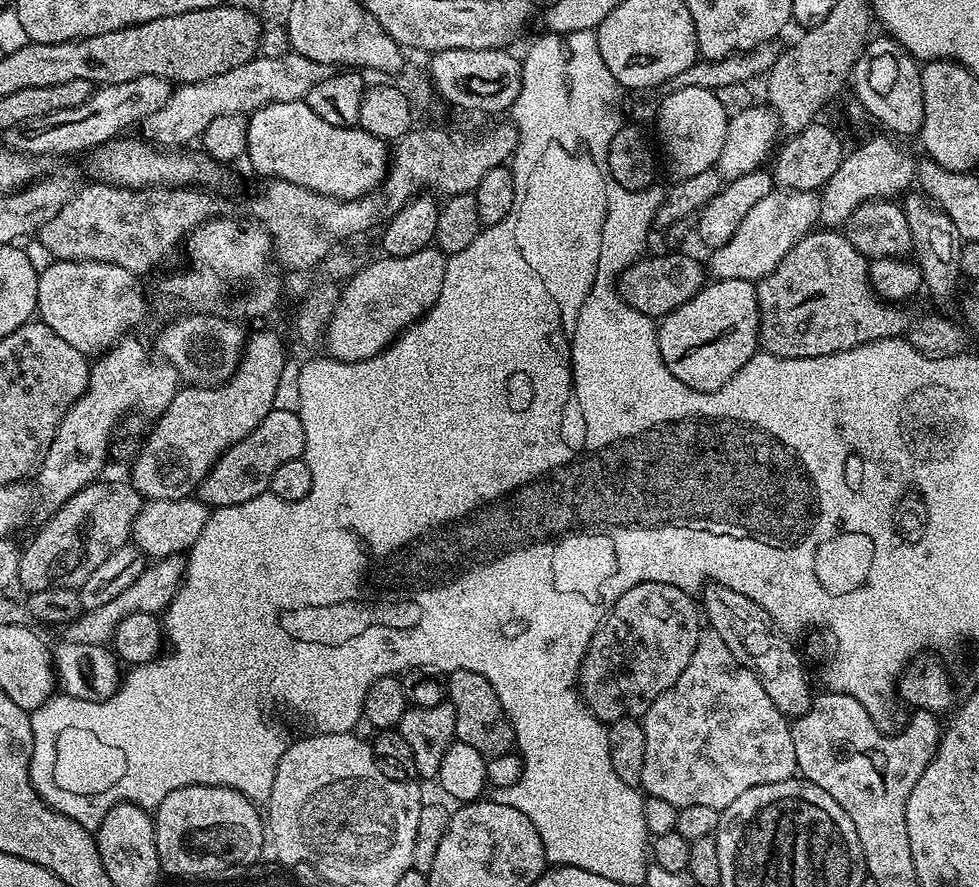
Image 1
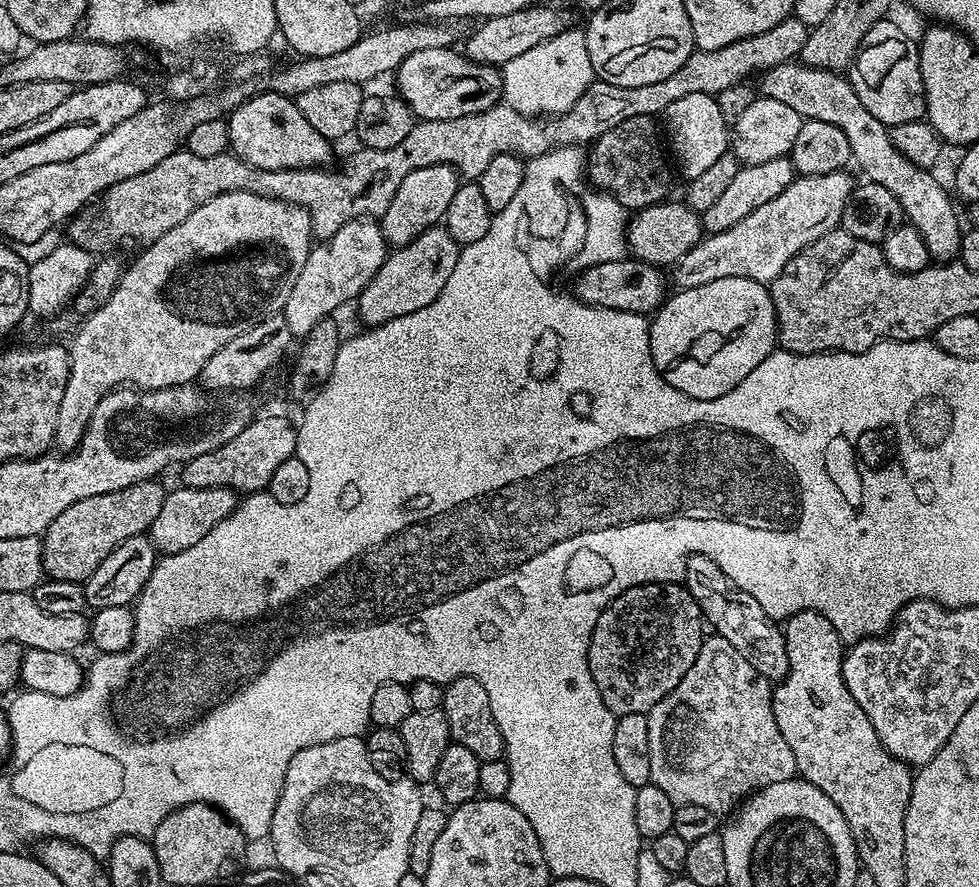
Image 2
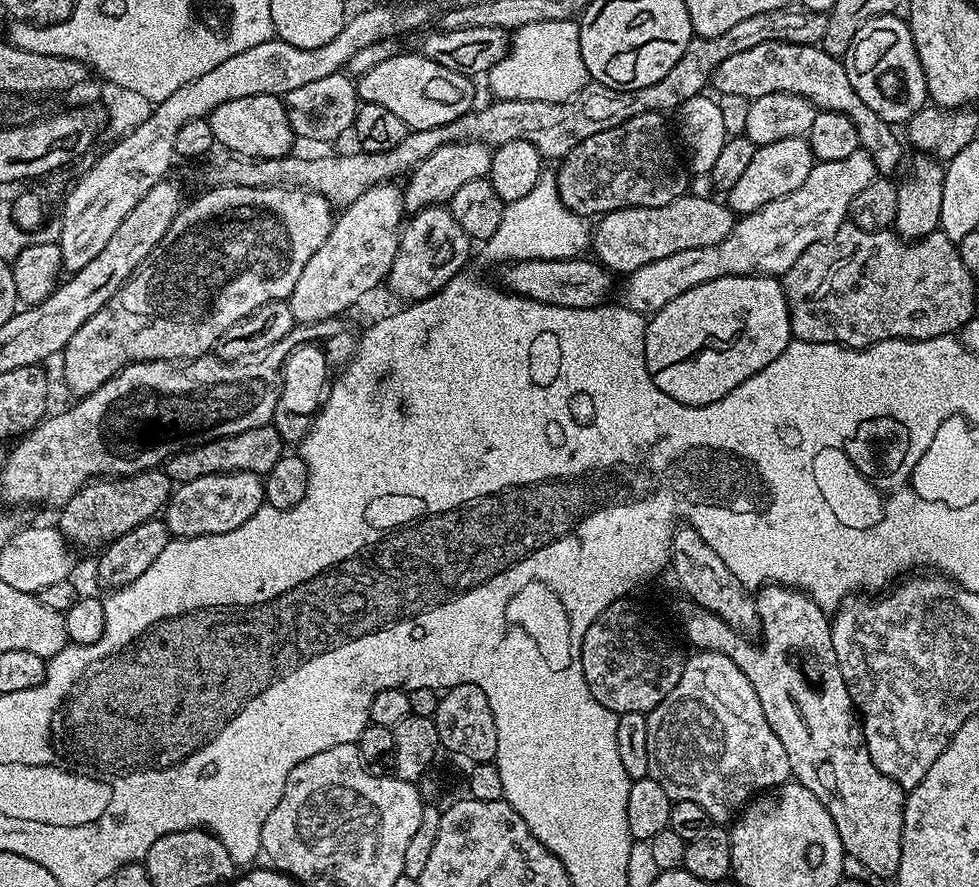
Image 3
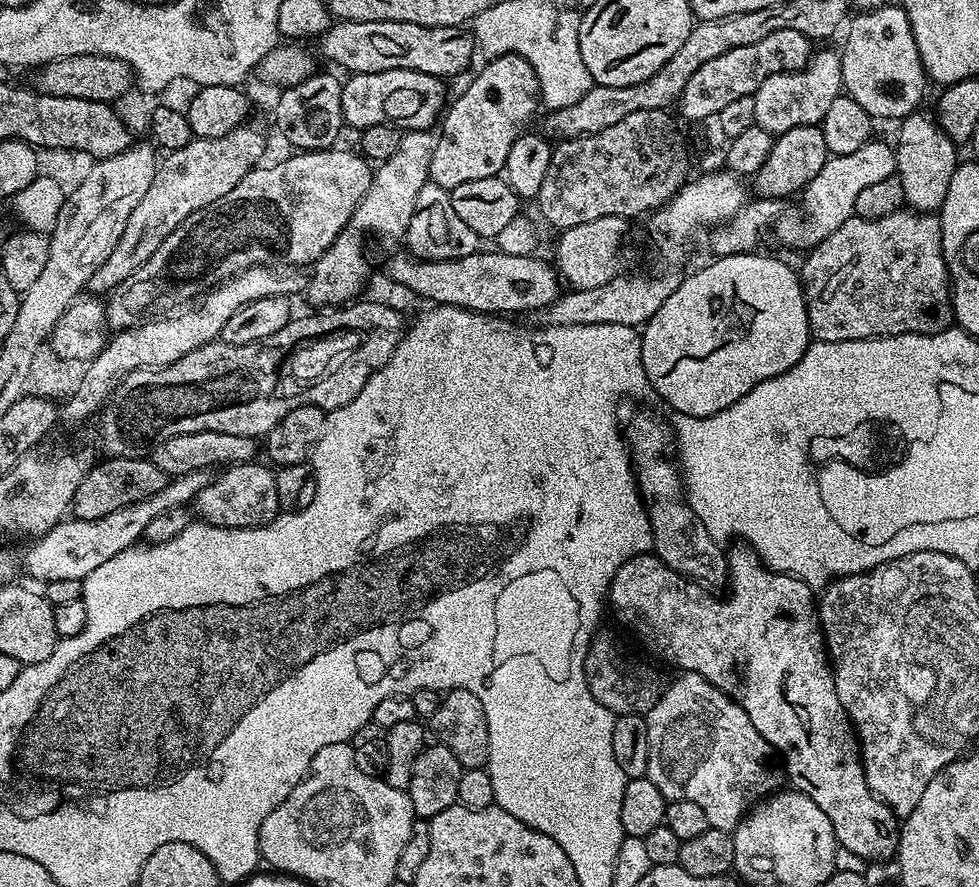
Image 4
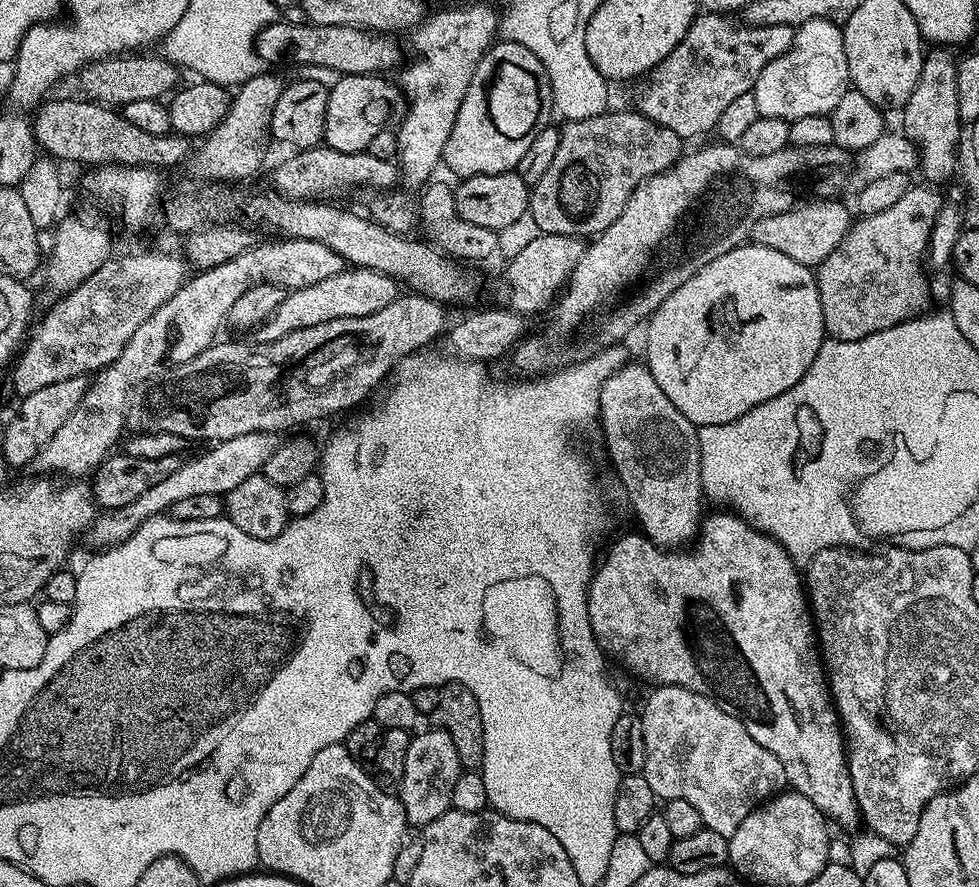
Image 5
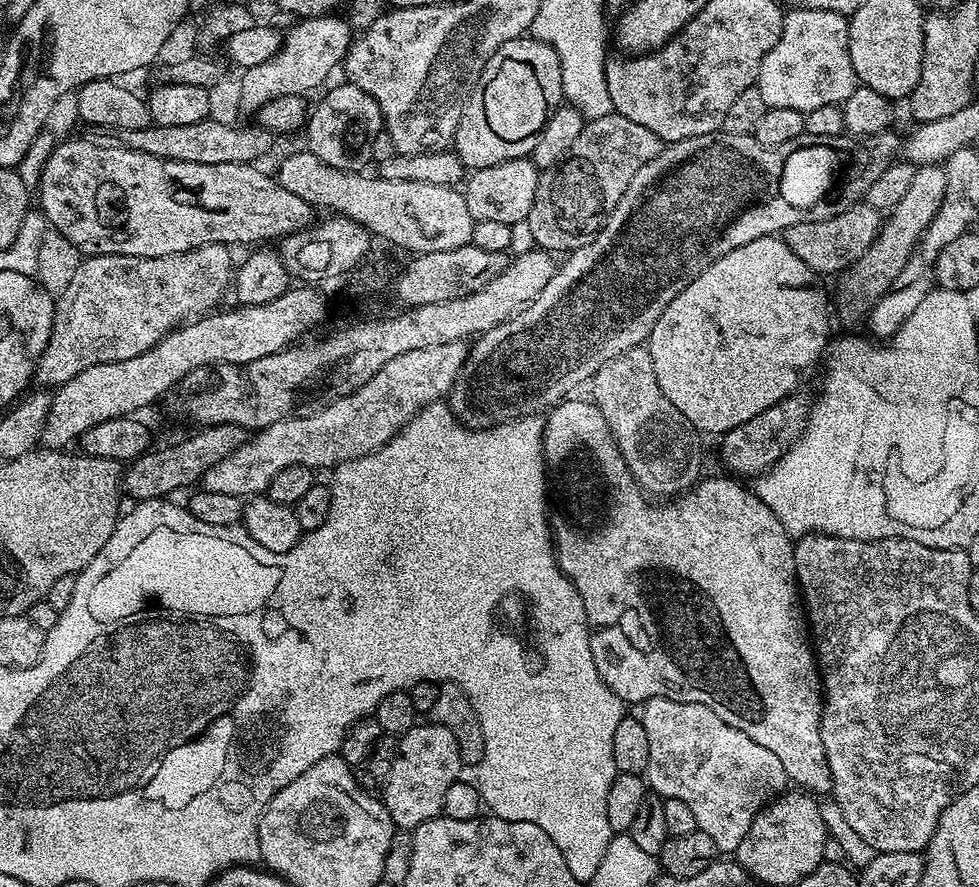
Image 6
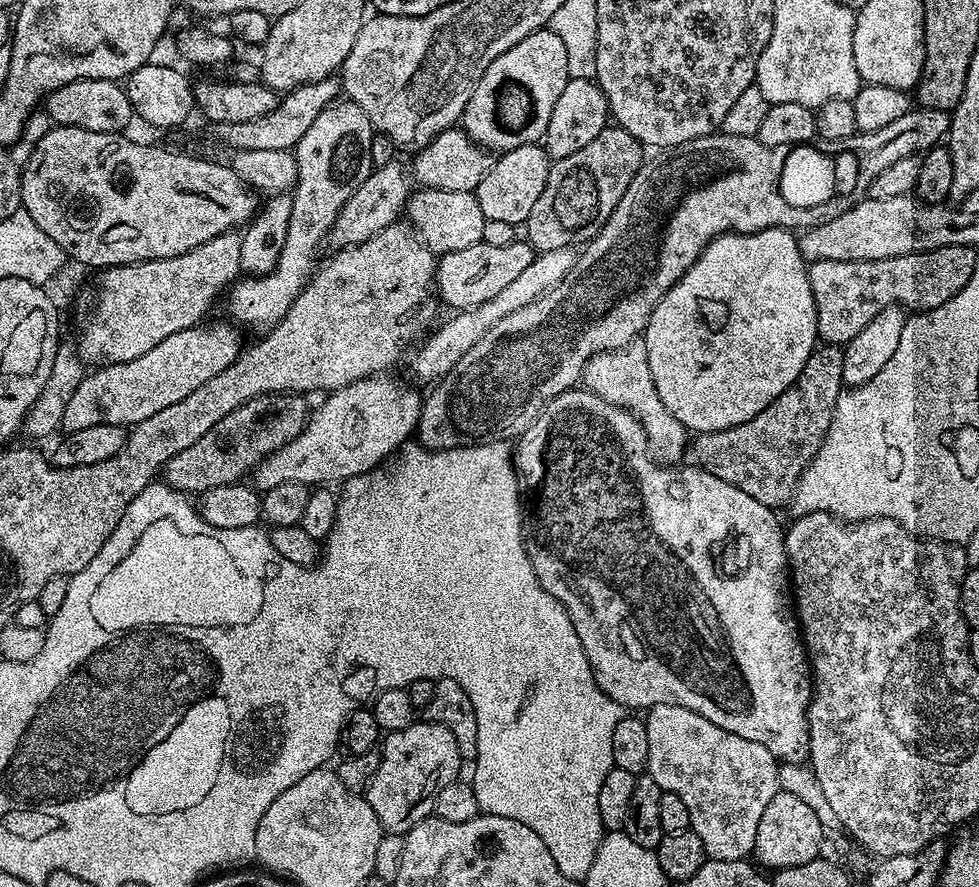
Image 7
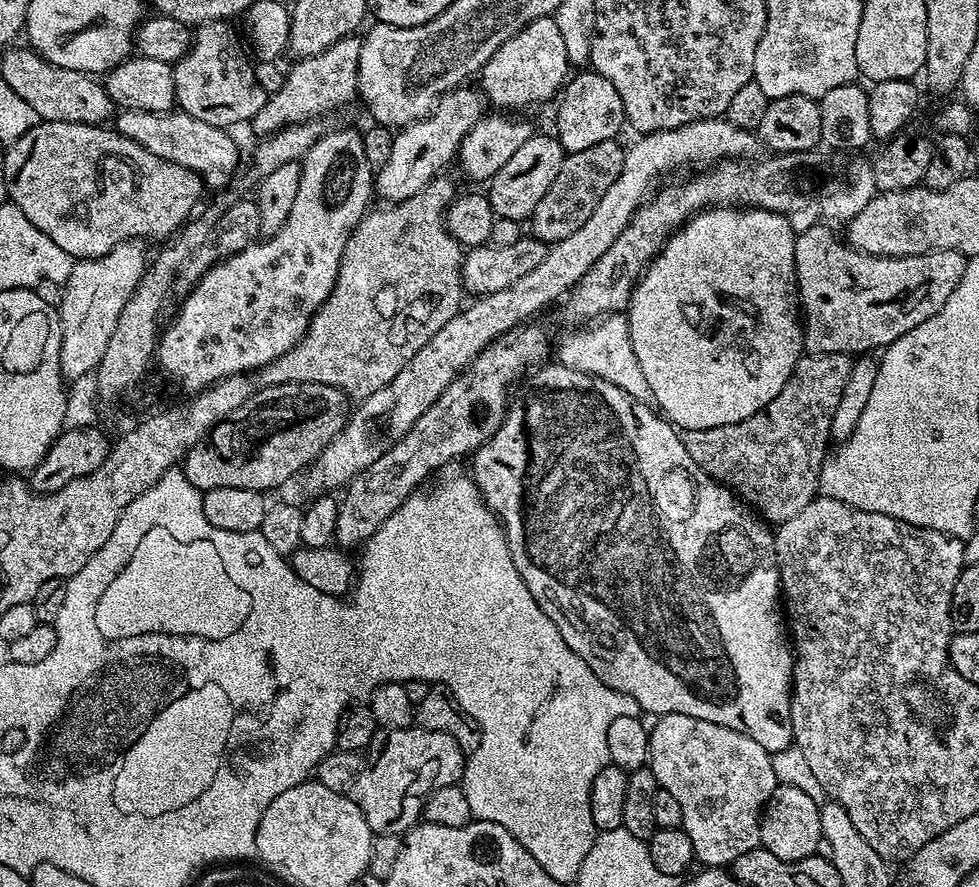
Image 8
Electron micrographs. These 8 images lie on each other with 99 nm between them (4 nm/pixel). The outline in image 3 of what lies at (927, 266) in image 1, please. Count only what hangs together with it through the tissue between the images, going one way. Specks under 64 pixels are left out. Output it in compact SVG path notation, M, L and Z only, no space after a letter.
M781 40L762 42L762 46L754 46L750 50L742 50L742 54L733 54L732 57L726 58L726 62L722 62L722 66L718 66L718 70L714 70L710 88L713 93L720 96L742 94L747 100L751 101L775 92L801 96L809 100L813 108L819 111L846 114L846 118L850 118L850 122L854 122L854 130L858 130L860 147L863 152L870 154L877 173L892 174L888 172L898 171L900 163L902 163L901 168L905 163L905 145L902 140L902 145L900 145L900 140L896 137L897 129L882 118L878 118L878 114L874 114L874 110L870 110L870 106L866 106L866 102L862 102L862 98L858 98L854 86L850 86L850 78L844 69L844 60L839 56L831 56L820 44L795 44L794 42L782 42Z

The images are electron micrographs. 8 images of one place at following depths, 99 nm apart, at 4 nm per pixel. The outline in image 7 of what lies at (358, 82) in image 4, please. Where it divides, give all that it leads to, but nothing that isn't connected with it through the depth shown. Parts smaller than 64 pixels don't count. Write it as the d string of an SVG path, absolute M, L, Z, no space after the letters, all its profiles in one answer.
M340 98L318 118L314 118L310 130L302 134L295 146L298 178L291 193L292 213L286 234L286 246L282 246L276 269L266 276L248 276L237 279L227 293L228 312L237 325L248 328L269 330L279 323L290 310L296 296L303 291L305 284L312 279L318 268L316 255L320 243L329 239L332 227L336 224L342 206L366 182L372 172L370 142L374 129L370 118L350 99Z

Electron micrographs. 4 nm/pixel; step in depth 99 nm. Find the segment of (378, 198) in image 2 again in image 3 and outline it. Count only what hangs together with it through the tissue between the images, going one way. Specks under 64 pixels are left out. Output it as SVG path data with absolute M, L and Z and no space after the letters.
M789 6L778 10L766 10L766 14L754 14L754 18L745 18L735 26L730 26L726 34L718 34L718 38L696 36L682 50L682 58L674 62L670 74L654 82L654 86L642 86L638 90L622 90L590 82L581 92L558 102L545 100L498 100L485 108L477 107L462 118L450 122L446 126L434 126L430 130L409 130L406 138L394 146L394 150L385 152L362 152L353 150L349 156L296 156L289 154L270 158L269 160L253 160L251 158L228 158L221 164L212 164L204 172L205 185L208 188L219 188L225 184L230 186L291 186L293 188L309 188L311 192L322 194L337 209L343 210L353 204L366 190L375 184L387 184L395 181L395 176L403 177L418 167L434 150L443 144L455 144L461 140L475 140L477 144L495 146L506 142L530 142L530 146L538 149L541 156L549 161L559 162L578 146L578 142L586 142L594 134L602 134L602 130L610 130L610 126L618 126L638 114L658 112L675 113L690 98L701 95L709 87L714 70L726 62L733 54L742 54L742 50L750 50L754 46L762 46L762 42L794 42L795 44L820 44L826 32L828 13L815 12L809 8Z

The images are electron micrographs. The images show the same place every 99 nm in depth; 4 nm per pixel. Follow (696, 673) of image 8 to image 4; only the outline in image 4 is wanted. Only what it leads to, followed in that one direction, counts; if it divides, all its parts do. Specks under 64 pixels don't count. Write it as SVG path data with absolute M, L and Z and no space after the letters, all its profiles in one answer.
M743 542L737 543L737 545L737 548L731 549L729 547L726 552L732 593L725 600L719 600L718 597L711 596L708 593L711 591L705 585L695 580L690 580L674 570L670 570L670 566L666 566L654 554L645 554L642 556L631 556L618 570L618 574L614 574L612 584L608 587L607 603L610 605L610 608L616 611L616 616L622 623L629 624L638 635L644 636L645 642L650 647L657 648L676 667L676 670L696 672L702 678L706 678L706 682L710 682L715 688L721 688L733 702L738 706L742 706L742 710L746 710L746 718L750 718L750 722L754 722L754 730L758 730L758 734L762 734L762 738L766 738L766 742L770 742L773 752L782 757L782 768L786 773L787 783L789 780L792 783L789 785L795 791L806 794L806 798L810 798L810 802L815 802L818 805L818 810L822 810L822 814L826 814L826 818L830 818L830 826L834 830L836 843L839 847L846 850L854 850L854 854L858 854L866 862L891 861L895 857L897 846L900 844L901 821L892 809L887 808L872 793L870 786L866 782L864 763L860 760L860 741L856 735L856 729L852 726L852 720L848 717L847 710L844 709L842 702L838 698L838 690L834 686L830 661L826 655L824 634L820 630L820 613L814 589L798 578L787 576L785 572L773 572L771 568L763 567L760 563L760 557L757 556L752 548Z

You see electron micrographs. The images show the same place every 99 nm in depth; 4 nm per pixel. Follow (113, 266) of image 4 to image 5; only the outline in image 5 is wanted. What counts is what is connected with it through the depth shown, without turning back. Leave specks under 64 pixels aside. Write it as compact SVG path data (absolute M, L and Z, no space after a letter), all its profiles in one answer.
M262 70L239 85L231 97L226 118L222 118L216 129L193 147L190 165L193 174L200 179L197 181L248 180L263 166L264 151L270 145L270 118L274 102L278 102L285 86L285 81L279 80L272 72L275 71Z

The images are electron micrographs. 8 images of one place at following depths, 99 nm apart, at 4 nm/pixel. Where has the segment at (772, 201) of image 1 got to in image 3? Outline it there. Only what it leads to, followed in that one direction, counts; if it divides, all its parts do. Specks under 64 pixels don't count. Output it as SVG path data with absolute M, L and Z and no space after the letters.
M863 150L850 154L850 158L841 158L839 162L826 162L821 160L813 163L810 175L806 182L786 194L786 198L774 198L774 202L766 202L758 210L739 217L736 224L714 246L698 246L698 250L681 250L679 254L670 254L670 258L658 258L658 262L650 262L650 266L642 266L638 270L627 273L624 284L623 307L631 312L651 314L662 310L666 302L674 302L678 294L686 294L686 290L694 290L694 286L702 286L702 282L714 282L714 278L726 278L727 276L774 276L783 277L785 272L798 262L798 258L814 242L822 242L832 237L841 226L848 220L850 202L858 198L861 190L866 190L870 182L878 179L878 173L870 154Z

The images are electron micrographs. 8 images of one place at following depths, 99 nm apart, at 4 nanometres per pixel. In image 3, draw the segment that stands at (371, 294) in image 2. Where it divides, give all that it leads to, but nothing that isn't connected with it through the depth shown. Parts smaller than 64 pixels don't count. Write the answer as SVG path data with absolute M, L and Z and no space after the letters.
M447 206L423 208L403 225L398 254L394 254L394 266L390 266L386 281L387 288L401 302L430 298L435 292L442 291L450 278L465 271L464 263L472 247L473 241L466 230L454 222L454 214Z

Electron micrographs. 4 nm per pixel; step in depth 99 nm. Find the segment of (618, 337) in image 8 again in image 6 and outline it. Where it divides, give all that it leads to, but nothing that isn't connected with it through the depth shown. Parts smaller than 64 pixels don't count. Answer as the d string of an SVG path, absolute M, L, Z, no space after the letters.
M647 347L631 348L598 366L591 388L590 399L606 418L606 426L610 426L610 434L641 493L652 498L676 498L701 479L701 433L662 394Z

